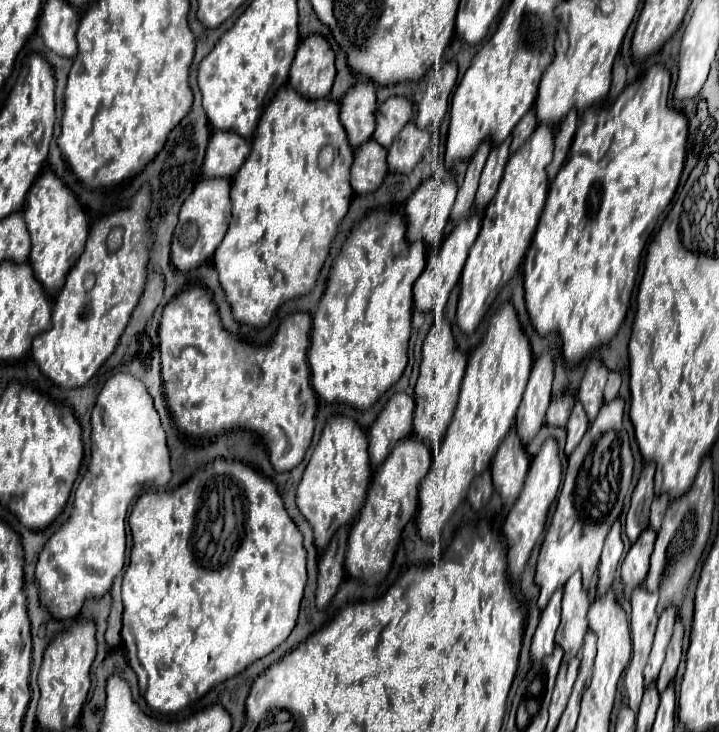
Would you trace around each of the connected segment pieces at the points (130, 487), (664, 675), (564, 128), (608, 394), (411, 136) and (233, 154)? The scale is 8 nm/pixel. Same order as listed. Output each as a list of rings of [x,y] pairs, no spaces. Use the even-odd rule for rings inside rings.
[[[119,372],[105,382],[91,414],[91,426],[93,426],[91,462],[77,488],[71,516],[47,540],[35,568],[41,604],[45,604],[55,618],[75,618],[85,598],[89,596],[99,598],[105,592],[109,592],[113,578],[125,564],[127,510],[137,500],[143,486],[165,486],[171,480],[171,464],[169,464],[169,448],[167,448],[165,430],[161,426],[157,410],[153,408],[151,396],[145,392],[145,386],[137,378],[133,378],[127,372]]]
[[[677,618],[673,638],[669,642],[669,648],[667,648],[665,664],[663,664],[659,678],[657,678],[657,690],[659,692],[663,692],[667,688],[667,684],[673,680],[673,676],[677,672],[677,666],[679,666],[679,660],[681,660],[681,646],[683,646],[683,620]]]
[[[569,112],[569,116],[565,116],[565,120],[557,126],[557,134],[555,134],[555,156],[553,162],[549,164],[549,180],[555,178],[555,174],[559,172],[561,164],[567,158],[567,152],[571,148],[571,140],[577,128],[577,112]]]
[[[609,372],[609,380],[607,380],[607,386],[605,386],[605,402],[613,400],[619,392],[619,386],[621,386],[621,376],[619,372]]]
[[[407,122],[387,150],[389,170],[403,174],[411,172],[411,168],[421,160],[421,156],[429,148],[431,140],[433,138],[425,128],[417,128],[413,122]]]
[[[215,130],[209,138],[203,174],[207,178],[233,178],[249,152],[251,144],[247,144],[243,136],[237,136],[235,132]]]

